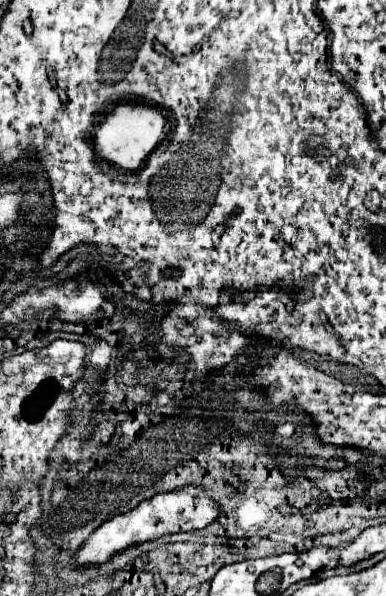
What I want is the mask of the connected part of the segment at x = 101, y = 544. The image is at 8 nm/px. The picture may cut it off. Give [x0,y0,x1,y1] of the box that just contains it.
[74,484,222,566]

